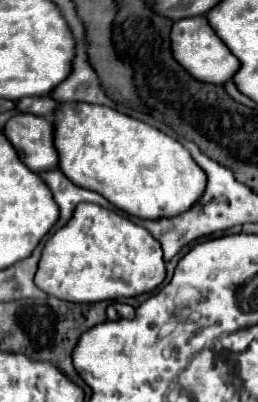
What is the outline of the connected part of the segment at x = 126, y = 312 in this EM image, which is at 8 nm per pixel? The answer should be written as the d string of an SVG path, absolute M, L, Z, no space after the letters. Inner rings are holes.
M110 303L108 305L108 319L132 319L134 317L134 309L126 303Z

